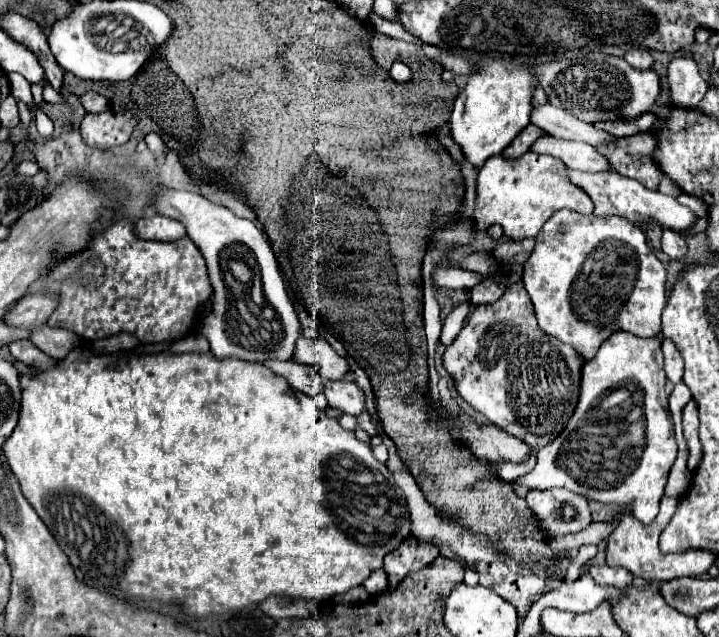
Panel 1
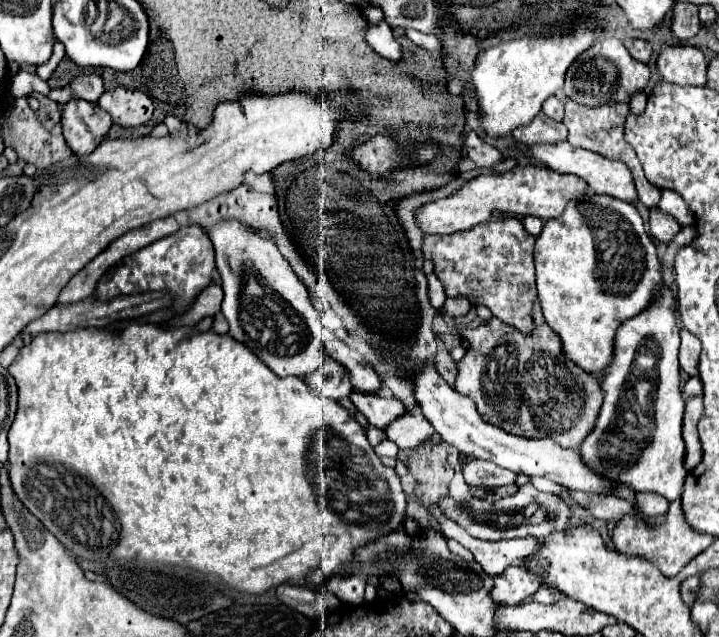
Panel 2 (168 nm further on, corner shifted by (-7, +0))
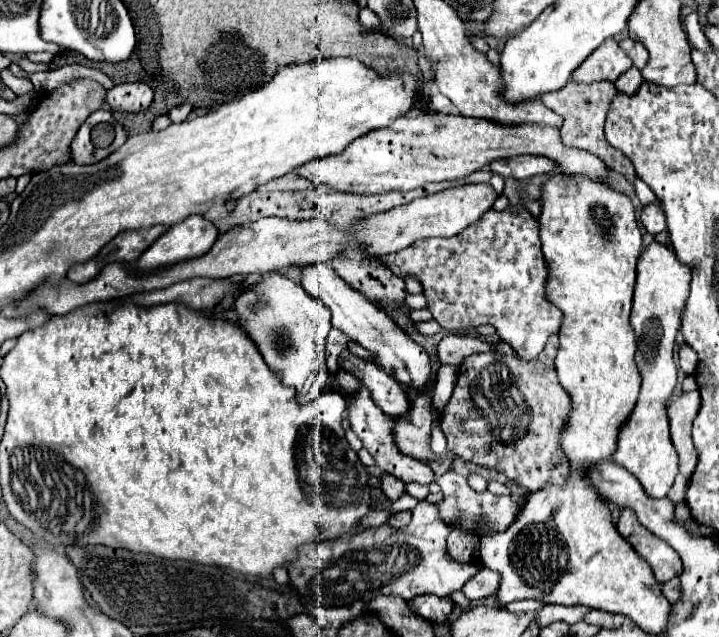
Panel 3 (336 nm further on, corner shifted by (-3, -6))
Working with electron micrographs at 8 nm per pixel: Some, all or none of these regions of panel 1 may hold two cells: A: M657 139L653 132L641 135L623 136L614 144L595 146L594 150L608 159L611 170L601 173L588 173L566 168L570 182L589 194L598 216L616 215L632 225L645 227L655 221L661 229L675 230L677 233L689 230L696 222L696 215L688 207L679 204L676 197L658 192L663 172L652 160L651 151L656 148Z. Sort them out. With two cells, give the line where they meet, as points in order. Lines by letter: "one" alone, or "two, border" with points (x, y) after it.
A: two, border (611, 169), (636, 179), (649, 189), (657, 191)

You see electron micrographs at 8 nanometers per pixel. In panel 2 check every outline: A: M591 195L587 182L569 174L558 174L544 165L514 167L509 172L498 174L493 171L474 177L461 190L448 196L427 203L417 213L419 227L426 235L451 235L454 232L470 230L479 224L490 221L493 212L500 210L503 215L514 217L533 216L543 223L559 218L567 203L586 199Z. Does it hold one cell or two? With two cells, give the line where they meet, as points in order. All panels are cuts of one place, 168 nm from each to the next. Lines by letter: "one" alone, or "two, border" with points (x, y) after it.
A: one

